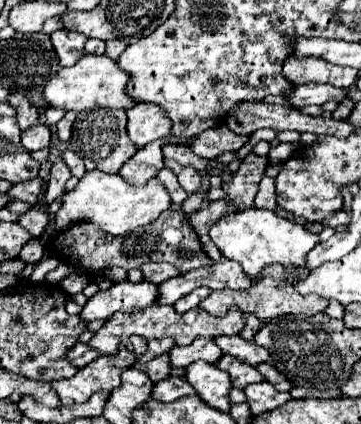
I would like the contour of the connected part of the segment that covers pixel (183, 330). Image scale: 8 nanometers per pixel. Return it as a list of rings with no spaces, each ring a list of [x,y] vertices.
[[[153,305],[147,309],[135,309],[131,313],[115,313],[89,341],[89,347],[105,353],[105,355],[115,355],[119,351],[119,343],[129,339],[131,335],[139,335],[143,339],[163,339],[163,337],[173,337],[177,345],[189,345],[197,337],[219,337],[219,335],[239,335],[245,327],[243,321],[243,311],[239,309],[229,309],[225,317],[213,317],[201,307],[179,315],[173,305]]]

